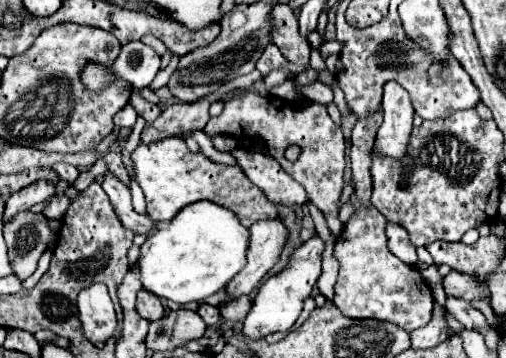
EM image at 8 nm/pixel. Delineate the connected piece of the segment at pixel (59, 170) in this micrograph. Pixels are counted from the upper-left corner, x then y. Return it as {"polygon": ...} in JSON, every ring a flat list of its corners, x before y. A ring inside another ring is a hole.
{"polygon":[[56,163,53,169,61,177,61,180,67,181,69,185,73,185,79,177,79,169,73,165,67,165,67,163]]}

